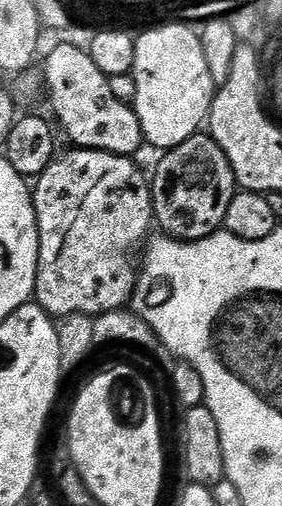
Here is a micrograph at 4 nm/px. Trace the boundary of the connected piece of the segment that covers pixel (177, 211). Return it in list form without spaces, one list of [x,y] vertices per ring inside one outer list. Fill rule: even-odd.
[[[197,133],[168,151],[155,167],[155,179],[153,175],[150,180],[154,218],[168,236],[188,241],[203,239],[223,227],[229,201],[233,201],[237,190],[235,174],[210,134]]]

